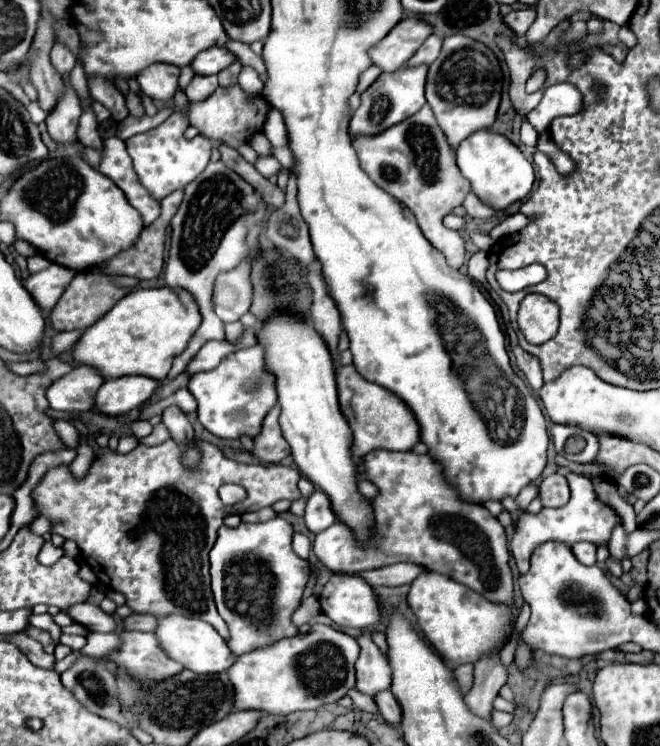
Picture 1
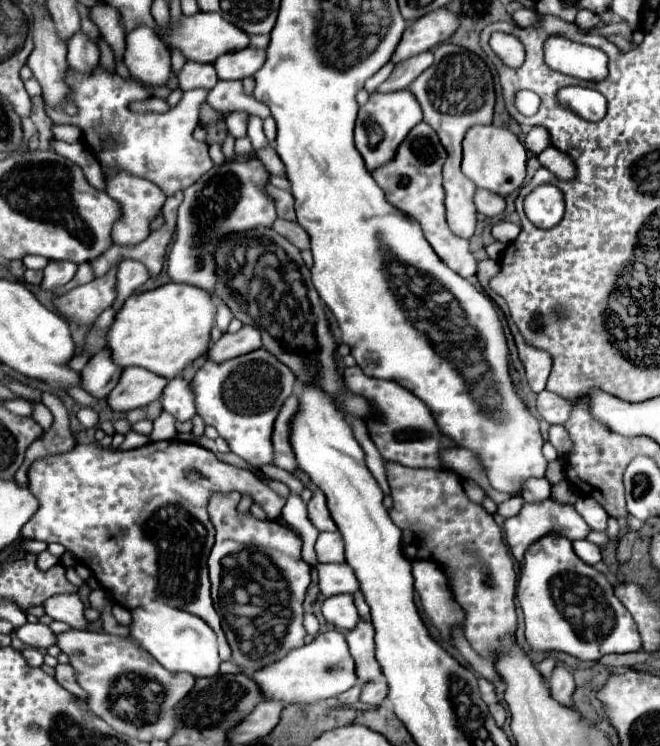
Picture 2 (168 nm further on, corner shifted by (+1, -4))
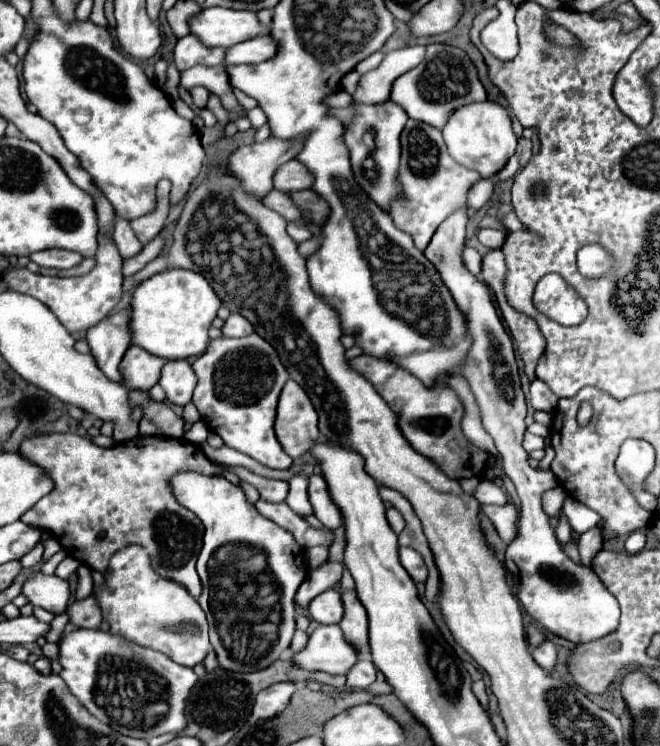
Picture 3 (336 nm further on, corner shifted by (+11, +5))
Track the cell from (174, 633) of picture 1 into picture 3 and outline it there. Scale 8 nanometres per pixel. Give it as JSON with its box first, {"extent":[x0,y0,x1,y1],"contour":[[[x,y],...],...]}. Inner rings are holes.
{"extent":[93,545,211,667],"contour":[[[129,545],[115,553],[111,559],[111,569],[105,575],[105,585],[95,587],[93,595],[101,605],[103,619],[111,625],[111,633],[117,633],[119,637],[125,637],[141,647],[161,651],[175,663],[187,667],[195,667],[195,661],[203,661],[207,657],[211,645],[203,609],[193,597],[189,597],[187,589],[157,577],[157,573],[151,569],[149,555],[145,555],[145,549],[139,545]],[[183,623],[197,623],[197,633],[177,631],[177,627]]]}

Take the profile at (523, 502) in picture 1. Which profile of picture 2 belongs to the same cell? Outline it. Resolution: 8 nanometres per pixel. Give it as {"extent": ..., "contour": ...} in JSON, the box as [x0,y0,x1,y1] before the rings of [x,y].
{"extent":[497,496,523,518],"contour":[[[513,496],[513,498],[497,504],[497,514],[503,516],[503,518],[511,518],[521,510],[521,506],[523,506],[523,498],[521,496]]]}

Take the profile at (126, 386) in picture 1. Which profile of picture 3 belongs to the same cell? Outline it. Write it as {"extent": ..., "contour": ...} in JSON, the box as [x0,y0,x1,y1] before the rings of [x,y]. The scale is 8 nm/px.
{"extent":[119,345,165,391],"contour":[[[133,345],[125,351],[121,365],[119,365],[119,371],[123,375],[121,383],[127,389],[149,391],[159,381],[159,373],[161,373],[163,365],[165,365],[165,361],[161,361],[159,357],[153,357]]]}

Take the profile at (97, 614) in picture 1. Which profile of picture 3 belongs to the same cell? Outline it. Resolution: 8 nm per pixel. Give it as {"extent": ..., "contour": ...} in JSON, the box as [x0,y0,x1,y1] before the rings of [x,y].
{"extent":[23,573,69,615],"contour":[[[37,573],[23,585],[23,595],[29,599],[31,605],[43,607],[55,615],[63,613],[69,603],[69,583],[57,575],[43,575]]]}

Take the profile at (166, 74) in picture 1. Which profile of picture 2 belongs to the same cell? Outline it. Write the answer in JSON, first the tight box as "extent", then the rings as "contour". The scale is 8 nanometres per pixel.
{"extent":[125,26,171,86],"contour":[[[137,26],[125,38],[125,64],[133,78],[147,86],[161,86],[171,72],[169,50],[149,26]]]}

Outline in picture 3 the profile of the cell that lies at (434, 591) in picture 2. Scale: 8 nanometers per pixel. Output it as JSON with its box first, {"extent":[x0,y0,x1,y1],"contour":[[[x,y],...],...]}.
{"extent":[399,547,427,583],"contour":[[[401,547],[399,549],[399,559],[401,559],[401,565],[407,569],[407,573],[411,575],[411,579],[415,583],[425,583],[427,581],[427,567],[423,563],[423,557],[415,549]]]}

